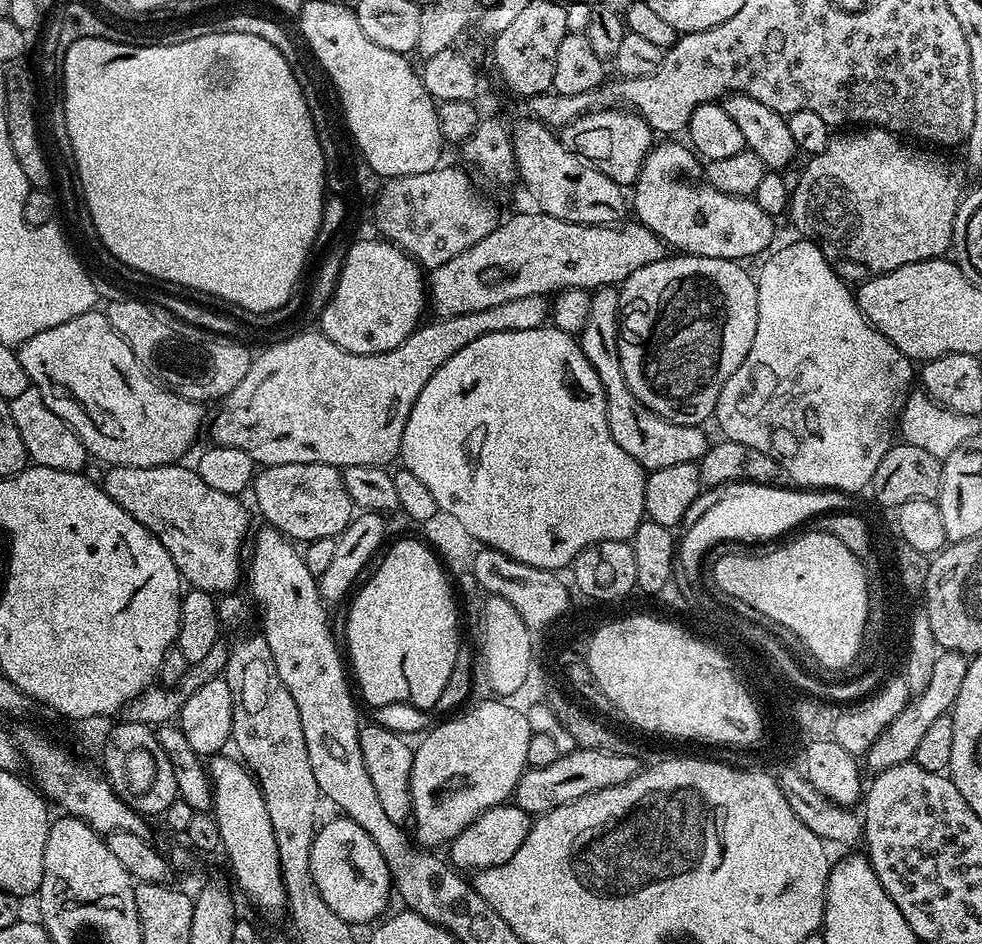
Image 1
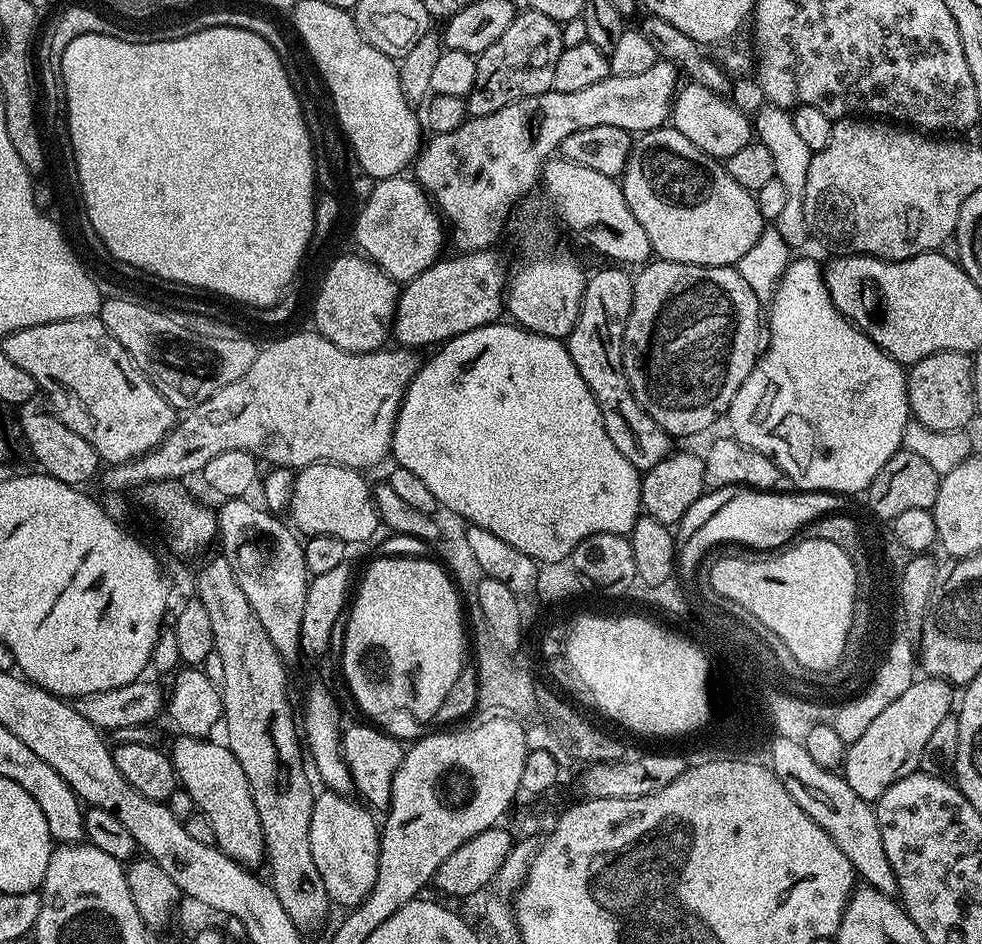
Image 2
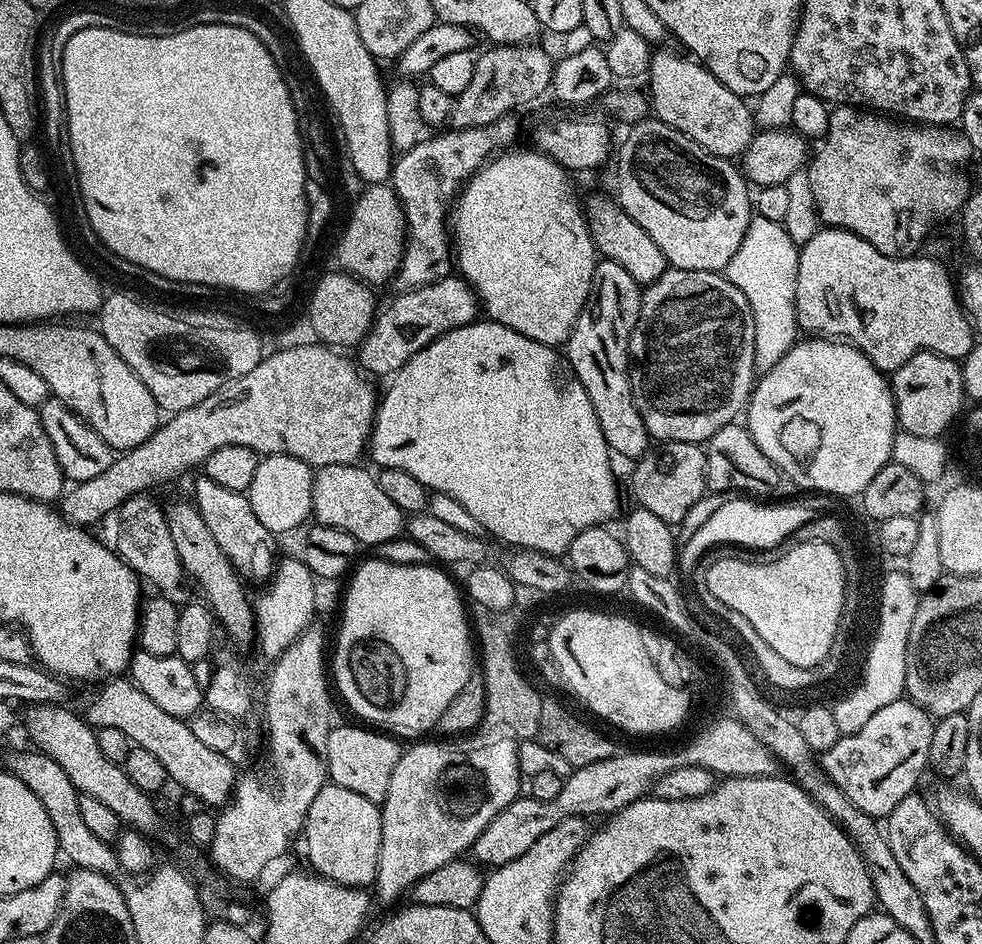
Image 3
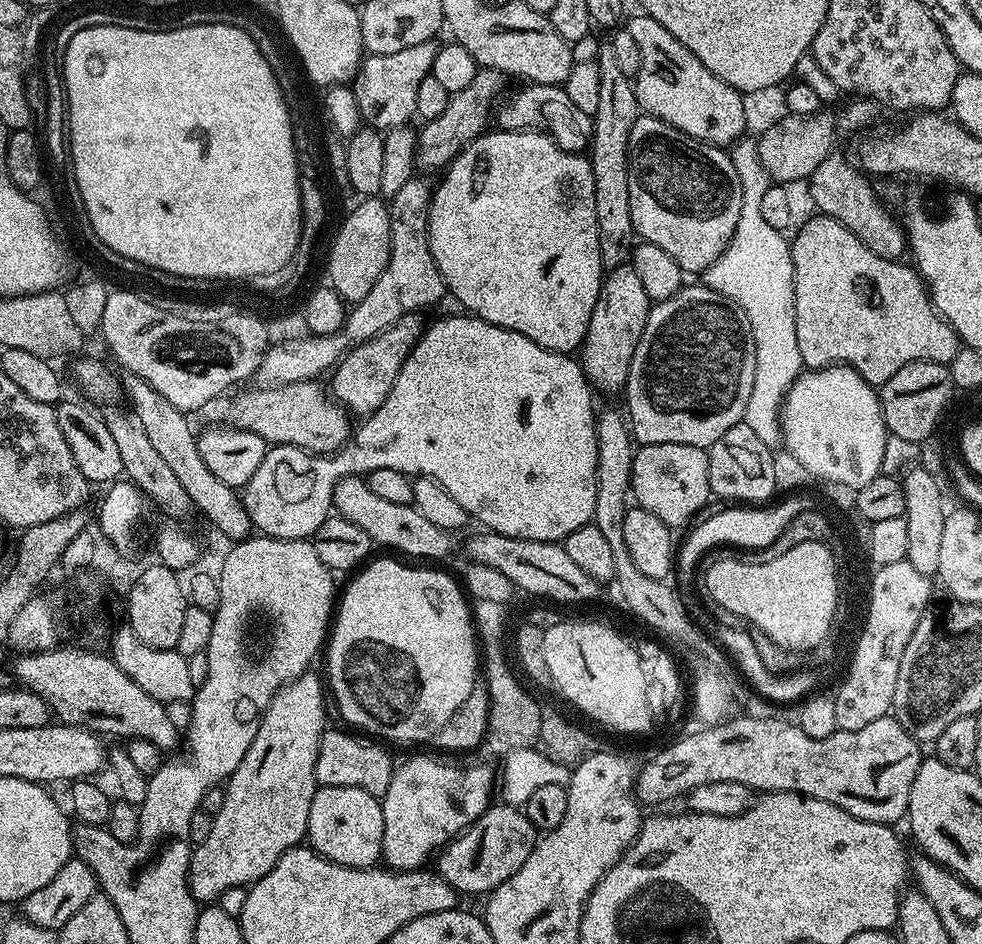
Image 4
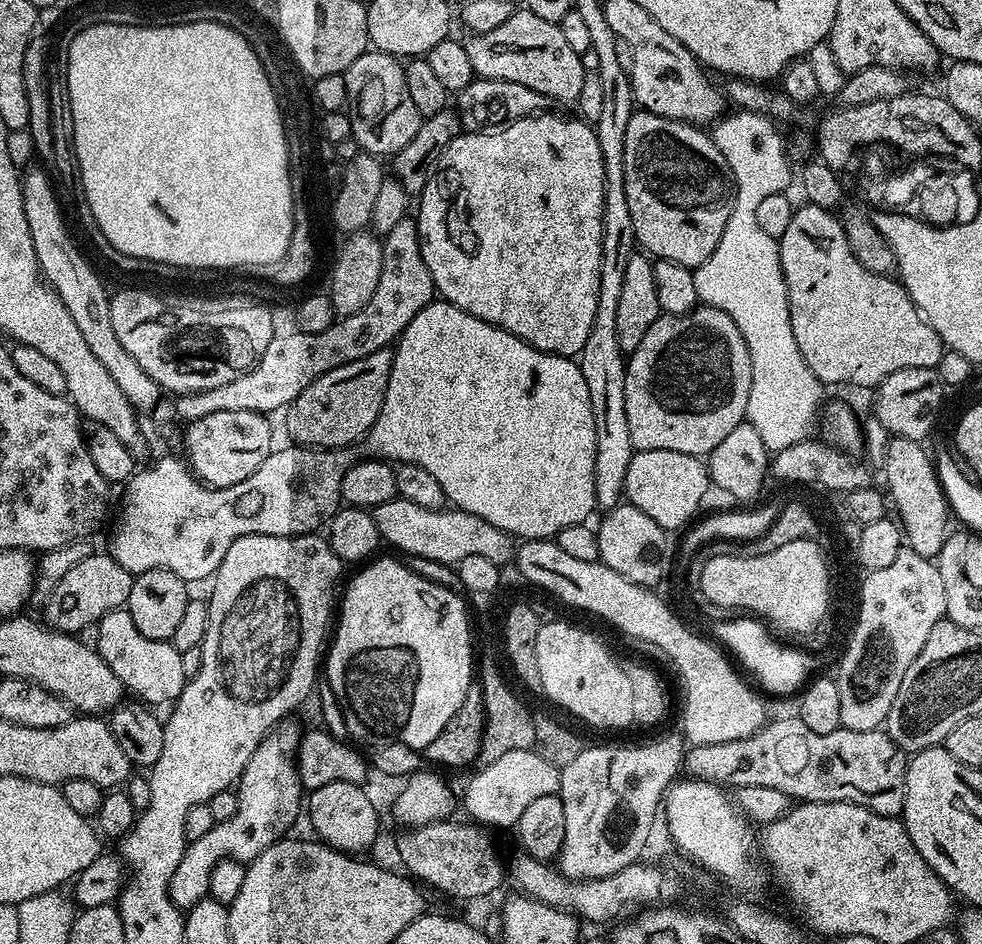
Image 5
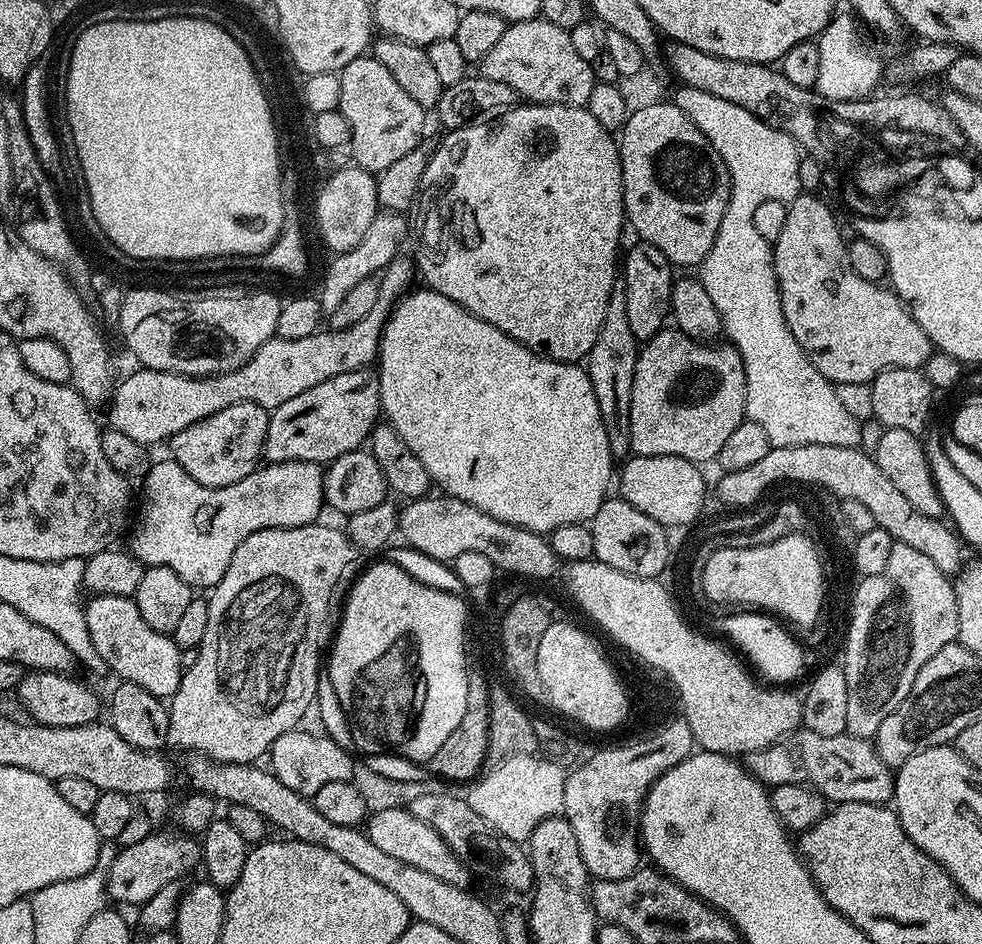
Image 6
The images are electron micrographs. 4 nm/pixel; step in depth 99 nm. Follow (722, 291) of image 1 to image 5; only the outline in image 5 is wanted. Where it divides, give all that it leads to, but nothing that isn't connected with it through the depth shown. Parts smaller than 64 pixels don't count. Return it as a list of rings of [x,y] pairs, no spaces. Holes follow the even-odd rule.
[[[697,306],[691,312],[681,316],[661,314],[646,330],[646,338],[638,342],[638,346],[627,357],[626,363],[626,422],[630,422],[630,438],[632,447],[636,450],[678,450],[678,454],[690,454],[691,456],[707,457],[734,430],[734,426],[745,423],[746,402],[750,398],[750,386],[752,385],[752,371],[750,370],[750,350],[746,346],[746,338],[742,338],[742,330],[734,326],[734,318],[717,308]]]

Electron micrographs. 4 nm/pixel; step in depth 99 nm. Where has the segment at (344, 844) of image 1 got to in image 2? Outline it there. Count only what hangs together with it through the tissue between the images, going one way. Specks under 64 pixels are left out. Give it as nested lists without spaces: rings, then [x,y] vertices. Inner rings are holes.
[[[321,791],[312,801],[310,814],[310,854],[314,854],[314,866],[322,874],[322,883],[326,885],[326,894],[333,905],[341,904],[344,910],[351,910],[362,904],[374,886],[378,874],[381,829],[378,820],[371,816],[363,803],[338,792]]]

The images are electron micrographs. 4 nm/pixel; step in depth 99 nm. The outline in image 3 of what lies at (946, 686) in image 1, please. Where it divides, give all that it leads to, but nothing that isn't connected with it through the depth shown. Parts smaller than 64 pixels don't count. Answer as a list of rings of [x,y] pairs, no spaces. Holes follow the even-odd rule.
[[[895,700],[890,706],[882,706],[853,736],[841,736],[839,742],[822,753],[818,763],[858,810],[886,818],[902,798],[917,791],[916,783],[928,768],[933,723],[933,717],[911,700]]]

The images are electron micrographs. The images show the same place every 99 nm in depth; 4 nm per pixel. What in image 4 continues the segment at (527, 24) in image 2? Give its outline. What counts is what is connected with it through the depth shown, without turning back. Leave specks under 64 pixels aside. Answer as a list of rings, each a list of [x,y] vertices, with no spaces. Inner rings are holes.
[[[480,68],[474,74],[474,82],[466,86],[466,90],[453,92],[446,102],[446,110],[438,114],[438,118],[423,121],[416,138],[415,167],[421,173],[430,172],[434,168],[443,170],[452,163],[452,159],[472,140],[484,135],[494,112],[494,105],[505,95],[506,77],[493,68]]]

